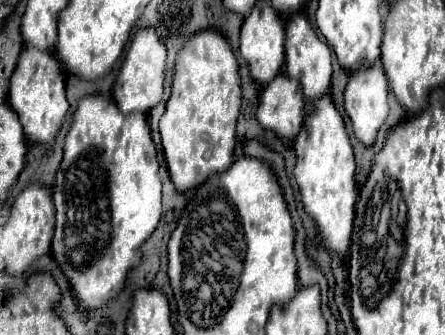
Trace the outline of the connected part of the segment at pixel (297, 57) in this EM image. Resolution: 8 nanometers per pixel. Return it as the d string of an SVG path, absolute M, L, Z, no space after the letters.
M291 17L287 21L287 37L285 37L285 73L289 79L295 79L301 83L305 99L309 105L315 105L323 95L331 89L331 49L327 43L323 43L309 21L305 17Z

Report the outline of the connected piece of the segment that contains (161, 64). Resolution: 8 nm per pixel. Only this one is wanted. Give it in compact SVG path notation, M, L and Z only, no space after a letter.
M153 29L137 31L137 35L133 37L131 47L125 55L121 71L115 79L115 85L113 85L115 103L123 113L127 113L127 115L133 111L149 113L157 103L161 103L163 81L165 81L165 59L167 59L165 45L155 37L155 31Z

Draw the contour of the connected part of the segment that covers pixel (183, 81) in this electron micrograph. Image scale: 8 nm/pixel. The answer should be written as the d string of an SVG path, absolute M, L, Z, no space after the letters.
M209 29L195 33L179 51L173 89L161 117L161 139L171 181L179 193L199 187L209 175L233 163L235 121L241 107L241 79L237 59L227 39Z

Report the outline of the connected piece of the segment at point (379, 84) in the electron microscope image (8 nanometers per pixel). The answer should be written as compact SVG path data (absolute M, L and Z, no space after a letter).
M381 63L373 65L371 69L359 69L349 77L349 83L345 87L345 111L351 119L353 133L363 145L373 145L377 141L379 129L383 127L387 115L389 115L389 105L387 105L387 77L381 67Z

